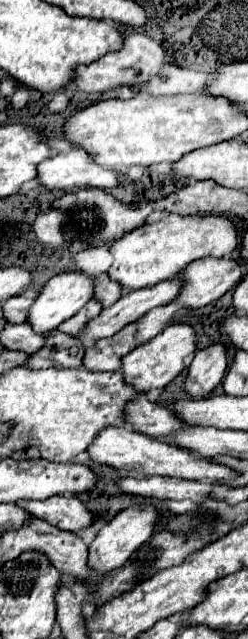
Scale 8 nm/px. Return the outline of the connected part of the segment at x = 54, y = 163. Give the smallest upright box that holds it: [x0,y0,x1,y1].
[38,135,120,191]

